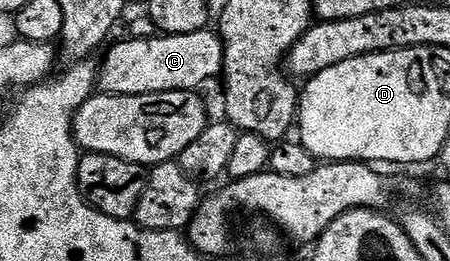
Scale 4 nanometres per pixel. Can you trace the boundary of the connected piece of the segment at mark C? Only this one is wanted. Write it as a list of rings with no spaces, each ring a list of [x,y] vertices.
[[[205,28],[189,34],[160,34],[156,38],[132,38],[107,47],[108,55],[98,69],[98,86],[105,94],[161,94],[175,90],[199,91],[203,82],[219,75],[224,68],[224,43],[219,33]]]

